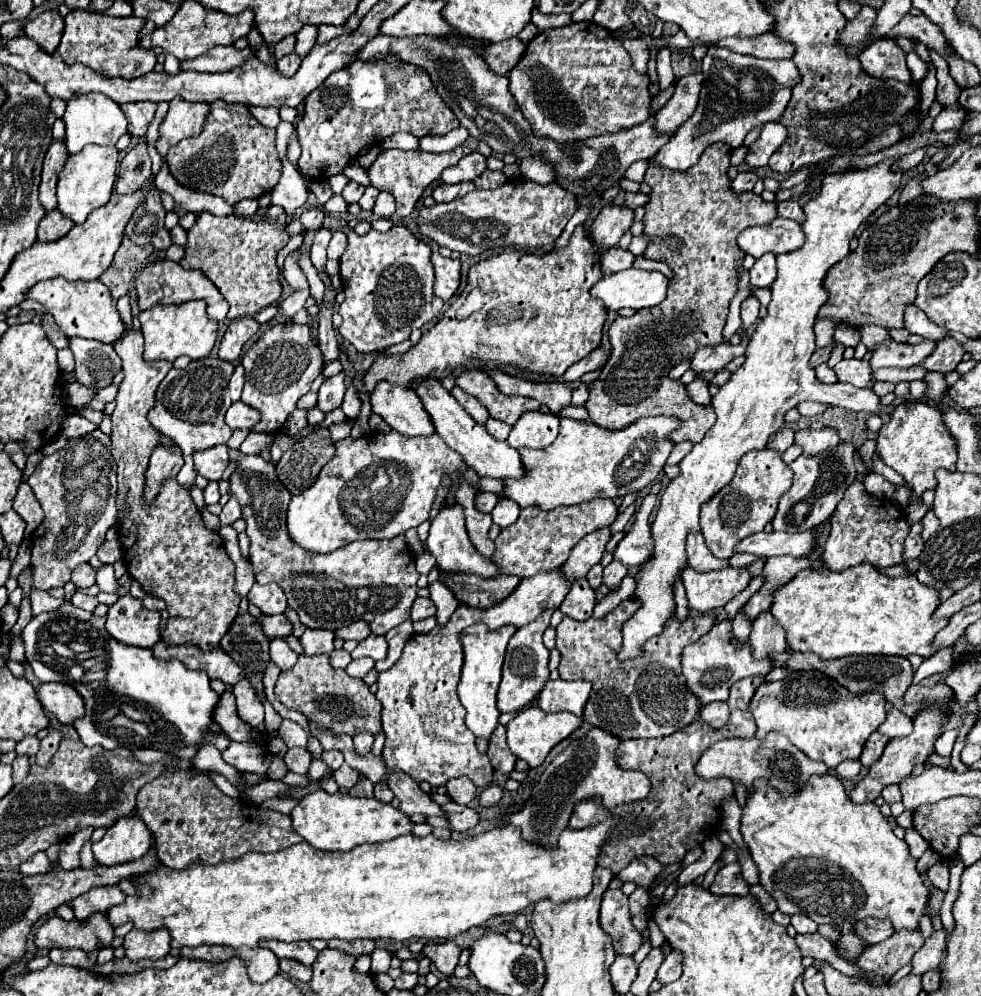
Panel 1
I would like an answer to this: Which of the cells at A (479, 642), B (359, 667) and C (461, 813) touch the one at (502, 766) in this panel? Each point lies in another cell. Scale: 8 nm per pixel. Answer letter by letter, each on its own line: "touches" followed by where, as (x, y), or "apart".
A: touches (493, 732)
B: apart
C: apart

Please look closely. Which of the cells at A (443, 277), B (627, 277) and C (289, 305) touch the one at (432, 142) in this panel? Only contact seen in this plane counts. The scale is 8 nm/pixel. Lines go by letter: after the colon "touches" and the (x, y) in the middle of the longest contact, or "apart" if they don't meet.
A: apart
B: apart
C: apart

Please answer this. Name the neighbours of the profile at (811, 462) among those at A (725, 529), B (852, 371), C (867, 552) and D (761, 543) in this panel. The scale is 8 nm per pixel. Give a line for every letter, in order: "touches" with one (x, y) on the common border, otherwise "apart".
A: touches (785, 492)
B: apart
C: touches (841, 498)
D: touches (793, 532)

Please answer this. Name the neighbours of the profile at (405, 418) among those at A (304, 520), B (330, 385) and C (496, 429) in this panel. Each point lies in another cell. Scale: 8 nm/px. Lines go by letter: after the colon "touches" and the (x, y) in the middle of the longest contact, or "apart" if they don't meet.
A: touches (411, 437)
B: apart
C: apart

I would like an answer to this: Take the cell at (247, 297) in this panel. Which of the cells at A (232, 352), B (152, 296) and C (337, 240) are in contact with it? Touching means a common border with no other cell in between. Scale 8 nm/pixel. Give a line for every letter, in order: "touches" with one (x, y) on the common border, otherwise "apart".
A: touches (240, 317)
B: touches (212, 282)
C: apart

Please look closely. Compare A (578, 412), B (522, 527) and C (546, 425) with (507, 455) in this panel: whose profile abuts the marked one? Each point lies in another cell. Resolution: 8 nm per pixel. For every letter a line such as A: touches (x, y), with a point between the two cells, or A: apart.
A: apart
B: apart
C: touches (511, 445)

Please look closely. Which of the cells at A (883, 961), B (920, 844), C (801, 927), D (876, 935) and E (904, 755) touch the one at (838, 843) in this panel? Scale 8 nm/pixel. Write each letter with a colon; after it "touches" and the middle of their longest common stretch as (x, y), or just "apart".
A: touches (906, 929)
B: touches (908, 849)
C: touches (806, 916)
D: touches (878, 919)
E: touches (859, 804)

